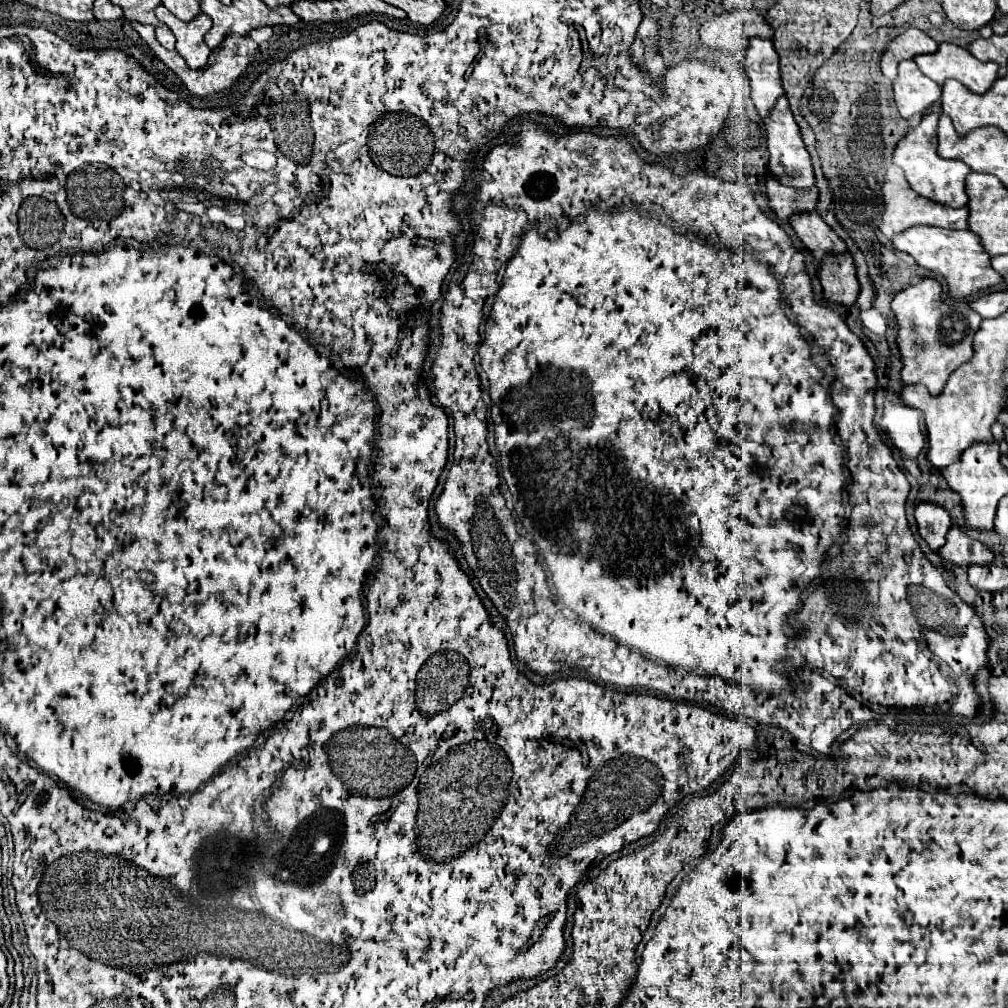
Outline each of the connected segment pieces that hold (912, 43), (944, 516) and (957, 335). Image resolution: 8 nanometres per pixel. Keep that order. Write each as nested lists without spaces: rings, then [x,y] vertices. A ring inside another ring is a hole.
[[[906,29],[884,51],[884,55],[882,55],[882,73],[888,79],[896,79],[900,61],[914,59],[918,53],[934,53],[936,49],[938,49],[938,43],[934,39],[930,39],[924,31]]]
[[[920,503],[916,507],[916,523],[922,539],[930,545],[932,551],[938,551],[944,545],[946,533],[952,525],[950,515],[932,503]]]
[[[922,279],[896,293],[892,311],[898,321],[898,349],[902,355],[902,383],[924,385],[930,395],[938,395],[944,389],[950,373],[962,363],[972,359],[972,339],[978,331],[982,317],[974,313],[966,303],[946,305],[940,301],[942,287],[936,279]]]

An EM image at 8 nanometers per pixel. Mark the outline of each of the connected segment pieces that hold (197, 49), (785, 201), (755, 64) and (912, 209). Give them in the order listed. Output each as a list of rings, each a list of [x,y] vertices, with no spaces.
[[[158,5],[154,9],[154,13],[174,33],[176,51],[186,59],[188,67],[194,71],[204,69],[208,63],[208,57],[210,57],[210,49],[204,43],[204,35],[212,27],[212,21],[202,13],[194,21],[184,23],[180,19],[176,19],[164,5]]]
[[[768,175],[766,191],[768,191],[770,209],[784,223],[790,221],[790,215],[806,213],[806,211],[814,211],[816,209],[816,199],[818,199],[818,189],[816,187],[812,187],[808,191],[798,191],[798,189],[780,185],[776,179],[772,179]]]
[[[752,39],[744,69],[750,79],[752,101],[762,119],[774,109],[774,103],[784,95],[780,73],[778,73],[778,55],[770,39]]]
[[[892,165],[884,177],[884,183],[880,185],[880,193],[882,193],[882,201],[884,201],[884,215],[882,215],[882,223],[878,225],[880,233],[884,237],[894,237],[900,231],[912,227],[912,225],[934,225],[934,227],[944,227],[944,229],[966,229],[968,223],[968,211],[966,207],[962,209],[950,209],[946,205],[938,205],[932,203],[926,197],[920,197],[918,193],[914,193],[910,189],[910,185],[904,179],[904,173],[900,167]]]

